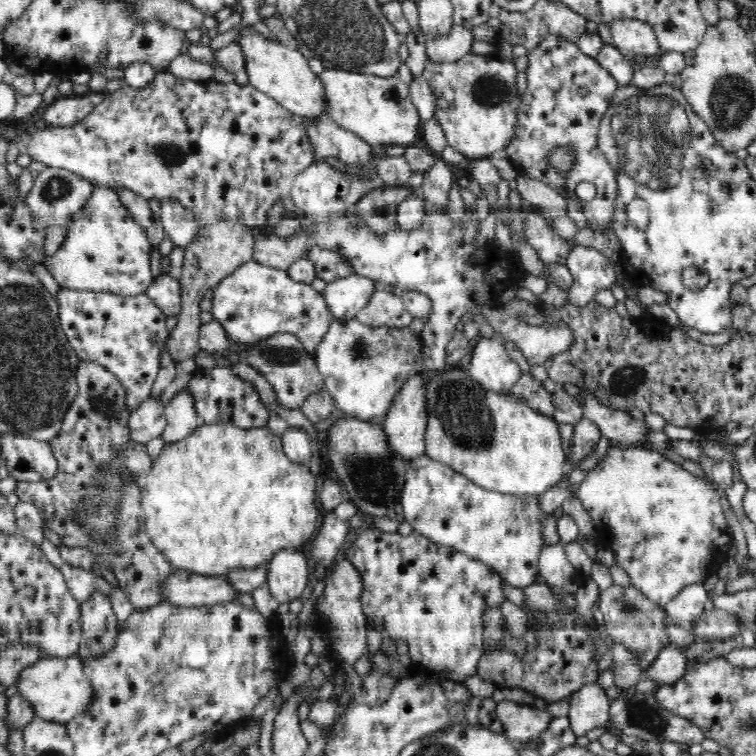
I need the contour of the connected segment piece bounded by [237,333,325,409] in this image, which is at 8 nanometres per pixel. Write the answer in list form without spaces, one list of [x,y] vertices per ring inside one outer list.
[[[274,334],[270,338],[264,338],[256,346],[242,348],[237,354],[240,364],[252,366],[265,376],[277,396],[277,401],[286,409],[300,409],[306,398],[324,389],[324,377],[320,374],[315,359],[310,357],[294,334]]]

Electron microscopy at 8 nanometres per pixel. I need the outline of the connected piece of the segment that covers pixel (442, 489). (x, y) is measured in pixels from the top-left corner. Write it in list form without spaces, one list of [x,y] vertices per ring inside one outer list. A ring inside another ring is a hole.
[[[424,454],[408,465],[400,504],[404,520],[414,531],[435,543],[454,547],[472,559],[478,559],[499,572],[504,580],[524,588],[536,583],[546,514],[538,505],[538,496],[502,494],[485,490],[463,474]]]

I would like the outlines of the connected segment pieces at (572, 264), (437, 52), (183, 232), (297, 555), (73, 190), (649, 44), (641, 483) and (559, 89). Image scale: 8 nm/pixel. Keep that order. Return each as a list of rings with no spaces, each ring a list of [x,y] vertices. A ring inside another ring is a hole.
[[[577,245],[566,257],[565,263],[574,278],[573,286],[566,291],[569,302],[574,306],[586,306],[595,300],[599,290],[615,286],[614,265],[602,252]]]
[[[452,24],[446,36],[427,36],[426,52],[430,62],[456,62],[471,53],[474,37],[470,29]]]
[[[174,200],[162,201],[160,207],[162,210],[160,222],[165,237],[168,236],[176,247],[185,250],[200,228],[193,212]]]
[[[303,549],[278,550],[266,564],[271,595],[279,603],[299,598],[308,584],[308,564]]]
[[[46,167],[34,179],[33,187],[25,200],[35,221],[49,227],[69,222],[76,212],[86,207],[89,197],[92,197],[91,181],[66,169]]]
[[[617,20],[609,25],[613,42],[622,52],[659,56],[663,51],[653,28],[640,20]]]
[[[611,442],[610,449],[578,486],[576,496],[592,517],[598,537],[608,540],[600,548],[610,548],[616,564],[628,573],[631,584],[663,609],[682,588],[703,584],[725,560],[727,546],[733,540],[719,495],[711,490],[710,484],[646,446],[623,447]]]
[[[553,34],[528,50],[526,78],[527,89],[516,114],[515,137],[505,148],[507,171],[528,175],[551,186],[566,200],[576,201],[582,207],[594,232],[610,231],[618,187],[614,169],[597,147],[597,138],[600,121],[618,88],[616,80],[595,58],[586,56],[576,42]],[[580,88],[584,88],[586,94],[580,94]],[[560,145],[574,149],[574,162],[568,174],[559,174],[547,160],[547,154]],[[580,182],[590,182],[596,187],[596,197],[590,202],[583,202],[576,196],[574,190]]]

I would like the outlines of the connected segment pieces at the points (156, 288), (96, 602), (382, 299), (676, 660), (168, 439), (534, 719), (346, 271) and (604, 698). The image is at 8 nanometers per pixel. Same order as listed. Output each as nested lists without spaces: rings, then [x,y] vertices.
[[[168,272],[154,279],[145,293],[154,301],[160,310],[168,316],[178,316],[181,310],[181,286]]]
[[[96,590],[80,603],[82,642],[76,656],[82,660],[102,658],[114,646],[118,636],[118,621],[108,596]]]
[[[379,287],[355,319],[370,326],[402,328],[409,326],[413,316],[405,309],[399,292],[390,293]]]
[[[670,643],[660,650],[658,658],[644,675],[653,681],[658,681],[660,687],[672,685],[682,677],[688,662],[688,656],[682,651],[682,647]]]
[[[187,384],[165,405],[166,428],[161,437],[168,444],[180,442],[204,424],[202,417],[194,408],[194,401],[191,394],[188,394],[188,389]]]
[[[510,700],[499,702],[495,711],[504,727],[504,735],[514,742],[530,742],[548,730],[555,718],[547,711]]]
[[[311,245],[305,256],[313,260],[317,278],[326,283],[351,276],[355,272],[347,260],[334,250]]]
[[[590,683],[586,686],[582,686],[580,690],[576,693],[573,693],[570,697],[570,712],[567,716],[569,720],[569,726],[571,730],[574,732],[574,735],[584,736],[587,734],[588,731],[593,730],[599,727],[606,727],[607,726],[612,728],[610,724],[610,706],[611,702],[608,700],[608,696],[606,691],[600,684]]]

